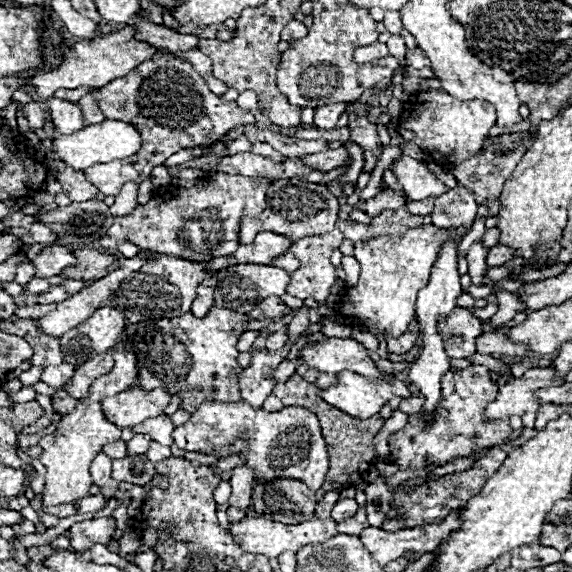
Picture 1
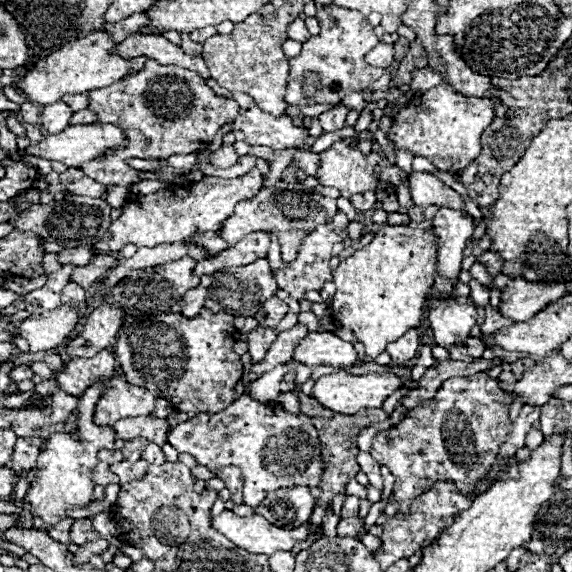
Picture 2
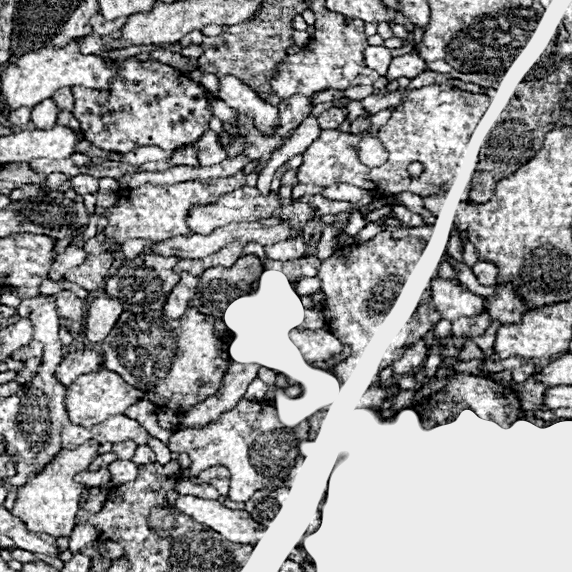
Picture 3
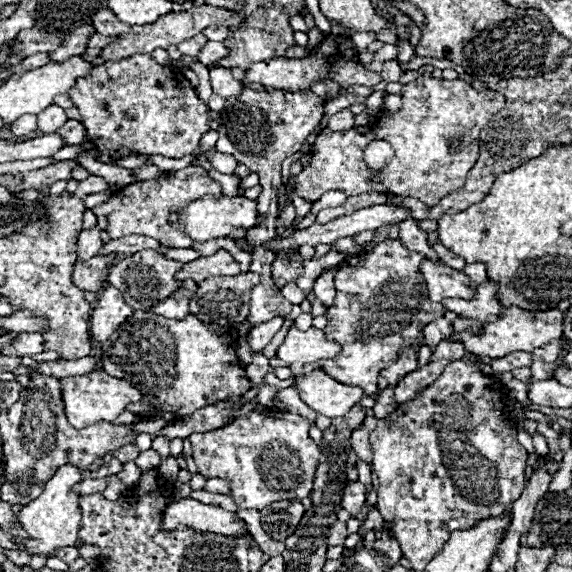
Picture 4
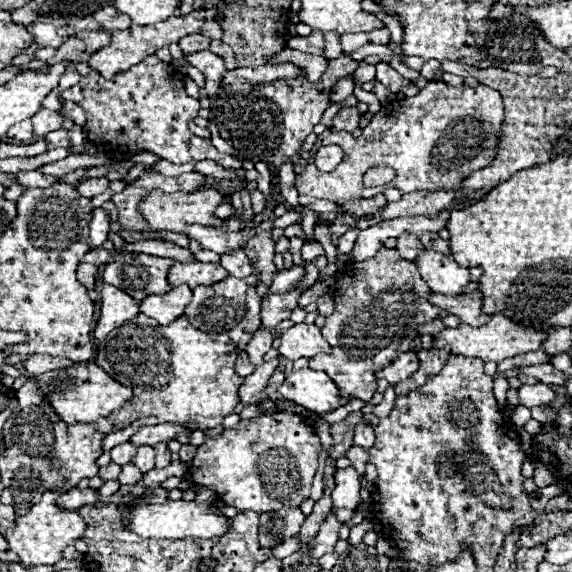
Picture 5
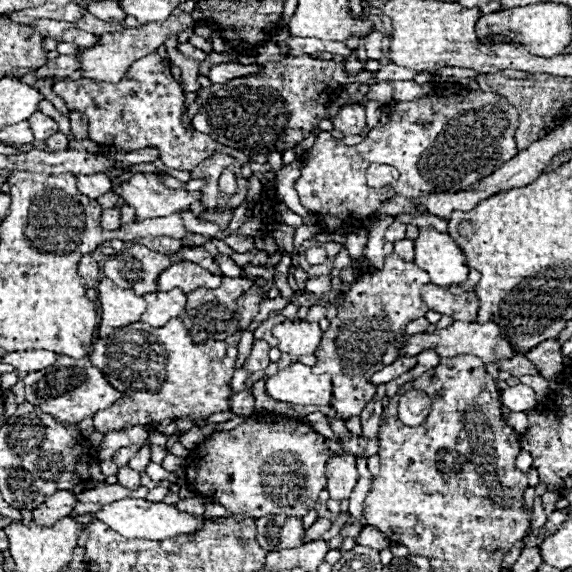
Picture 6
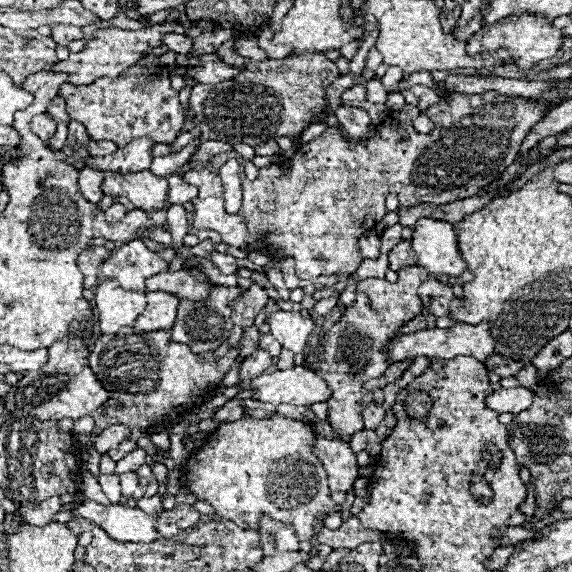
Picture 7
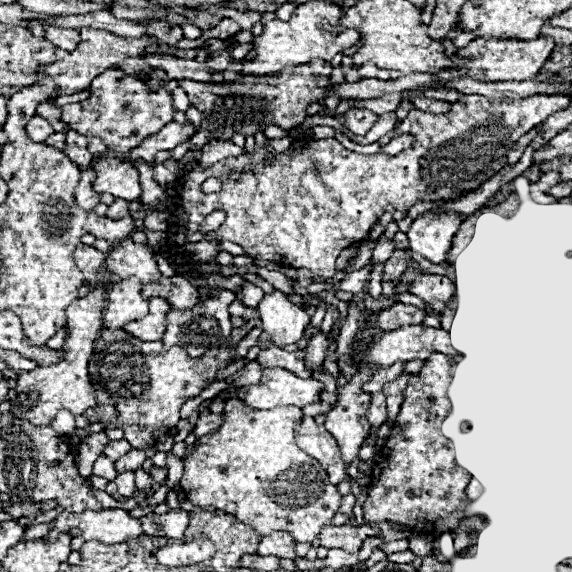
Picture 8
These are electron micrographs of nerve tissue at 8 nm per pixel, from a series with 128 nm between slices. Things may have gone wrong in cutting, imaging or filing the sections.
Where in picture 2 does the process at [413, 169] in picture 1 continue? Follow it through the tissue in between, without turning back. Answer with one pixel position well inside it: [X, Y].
[426, 190]

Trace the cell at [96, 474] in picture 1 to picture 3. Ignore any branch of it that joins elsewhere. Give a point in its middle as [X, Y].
[88, 479]

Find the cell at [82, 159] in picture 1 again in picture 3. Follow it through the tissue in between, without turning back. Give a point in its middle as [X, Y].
[59, 142]

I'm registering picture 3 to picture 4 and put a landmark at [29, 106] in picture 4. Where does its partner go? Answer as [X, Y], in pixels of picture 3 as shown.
[20, 101]

